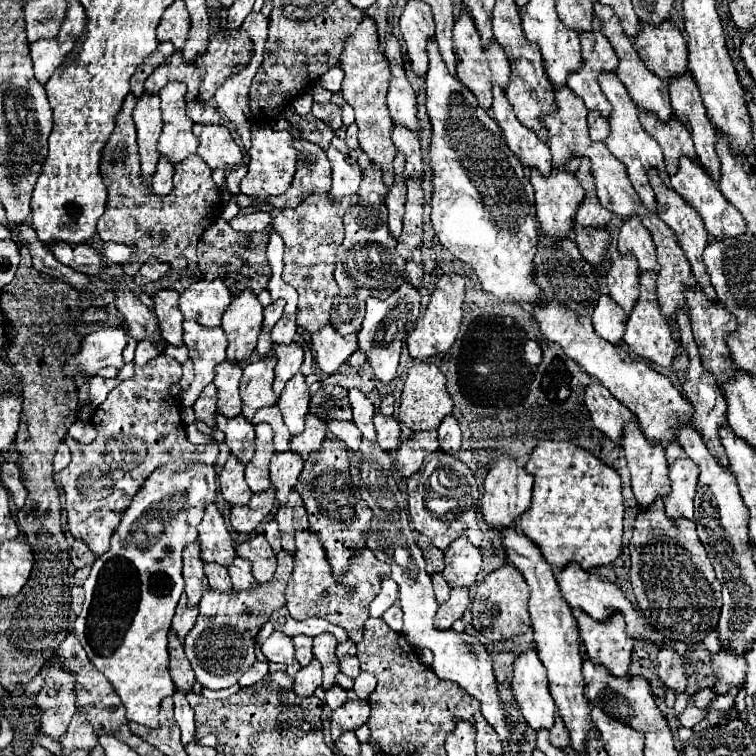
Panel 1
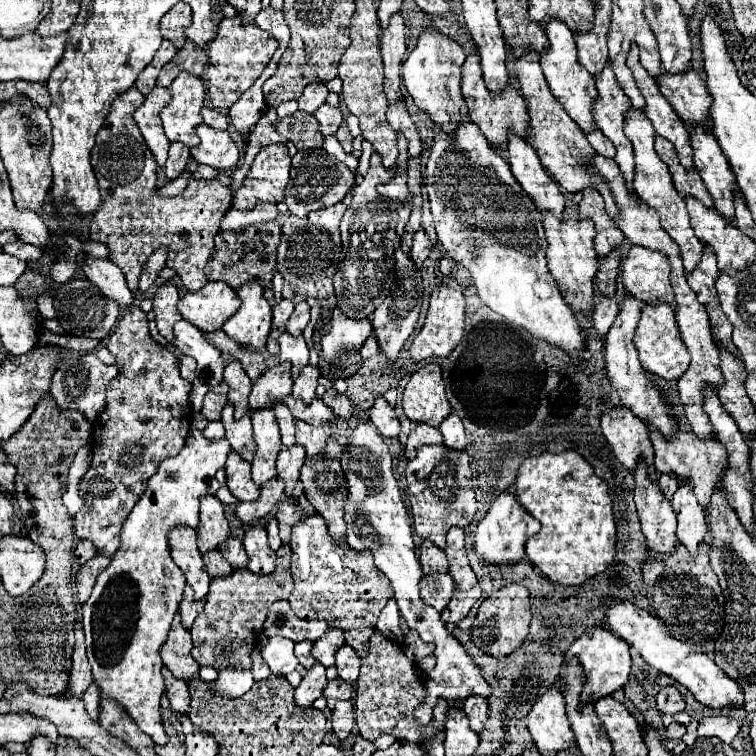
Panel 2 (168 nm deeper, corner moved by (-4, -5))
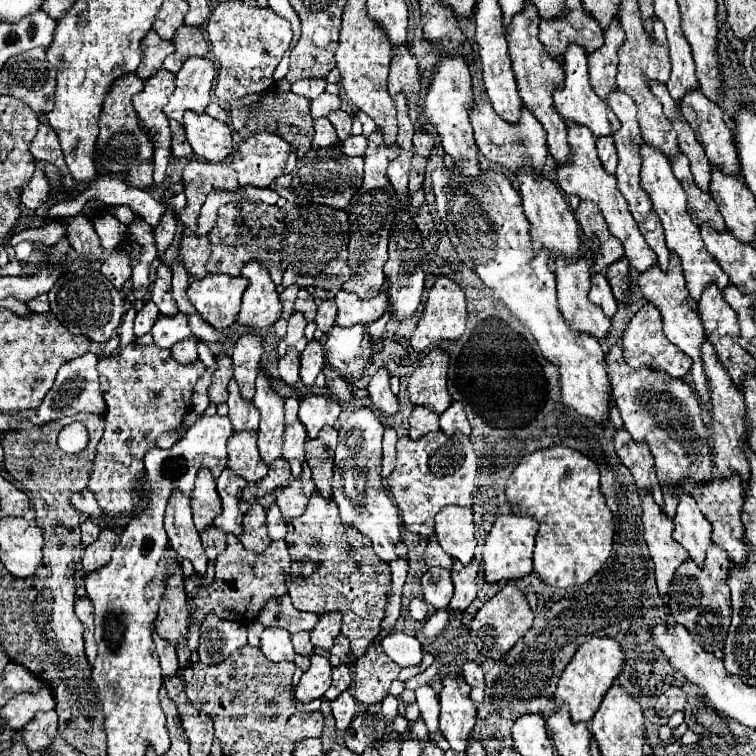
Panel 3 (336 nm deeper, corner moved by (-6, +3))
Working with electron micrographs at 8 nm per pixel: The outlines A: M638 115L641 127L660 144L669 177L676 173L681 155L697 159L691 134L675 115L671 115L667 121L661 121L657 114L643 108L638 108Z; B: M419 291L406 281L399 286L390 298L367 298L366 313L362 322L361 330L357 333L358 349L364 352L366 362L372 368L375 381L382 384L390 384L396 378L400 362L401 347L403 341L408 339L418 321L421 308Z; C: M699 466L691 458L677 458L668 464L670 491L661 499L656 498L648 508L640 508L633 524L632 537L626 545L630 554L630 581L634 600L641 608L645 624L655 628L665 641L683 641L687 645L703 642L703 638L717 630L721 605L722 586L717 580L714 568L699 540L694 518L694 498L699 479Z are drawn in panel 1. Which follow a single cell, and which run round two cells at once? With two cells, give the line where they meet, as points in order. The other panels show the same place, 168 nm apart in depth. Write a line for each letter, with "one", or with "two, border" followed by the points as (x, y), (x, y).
A: one
B: one
C: two, border (664, 499), (664, 511), (671, 518), (684, 516), (691, 519)

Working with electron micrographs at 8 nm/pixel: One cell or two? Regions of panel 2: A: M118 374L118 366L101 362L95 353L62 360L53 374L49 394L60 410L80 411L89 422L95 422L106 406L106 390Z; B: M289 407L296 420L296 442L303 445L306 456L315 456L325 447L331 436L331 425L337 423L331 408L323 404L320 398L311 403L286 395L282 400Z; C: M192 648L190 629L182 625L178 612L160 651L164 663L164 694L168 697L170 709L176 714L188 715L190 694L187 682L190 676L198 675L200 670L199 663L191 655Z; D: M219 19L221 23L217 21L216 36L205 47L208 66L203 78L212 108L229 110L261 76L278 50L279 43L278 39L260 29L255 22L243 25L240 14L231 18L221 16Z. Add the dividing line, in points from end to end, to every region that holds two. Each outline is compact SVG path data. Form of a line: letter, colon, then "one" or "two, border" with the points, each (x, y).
A: one
B: two, border (296, 420), (305, 420), (315, 425), (322, 423), (330, 425)
C: two, border (164, 666), (175, 676), (186, 682)
D: one

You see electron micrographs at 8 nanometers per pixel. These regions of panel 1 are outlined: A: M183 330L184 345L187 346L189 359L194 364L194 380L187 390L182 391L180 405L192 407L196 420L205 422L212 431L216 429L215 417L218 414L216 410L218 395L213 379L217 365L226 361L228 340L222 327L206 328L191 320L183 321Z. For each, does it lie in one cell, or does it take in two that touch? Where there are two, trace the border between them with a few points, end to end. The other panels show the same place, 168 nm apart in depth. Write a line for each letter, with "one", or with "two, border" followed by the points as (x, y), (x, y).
A: two, border (212, 383), (208, 384), (200, 392), (192, 403), (192, 407)

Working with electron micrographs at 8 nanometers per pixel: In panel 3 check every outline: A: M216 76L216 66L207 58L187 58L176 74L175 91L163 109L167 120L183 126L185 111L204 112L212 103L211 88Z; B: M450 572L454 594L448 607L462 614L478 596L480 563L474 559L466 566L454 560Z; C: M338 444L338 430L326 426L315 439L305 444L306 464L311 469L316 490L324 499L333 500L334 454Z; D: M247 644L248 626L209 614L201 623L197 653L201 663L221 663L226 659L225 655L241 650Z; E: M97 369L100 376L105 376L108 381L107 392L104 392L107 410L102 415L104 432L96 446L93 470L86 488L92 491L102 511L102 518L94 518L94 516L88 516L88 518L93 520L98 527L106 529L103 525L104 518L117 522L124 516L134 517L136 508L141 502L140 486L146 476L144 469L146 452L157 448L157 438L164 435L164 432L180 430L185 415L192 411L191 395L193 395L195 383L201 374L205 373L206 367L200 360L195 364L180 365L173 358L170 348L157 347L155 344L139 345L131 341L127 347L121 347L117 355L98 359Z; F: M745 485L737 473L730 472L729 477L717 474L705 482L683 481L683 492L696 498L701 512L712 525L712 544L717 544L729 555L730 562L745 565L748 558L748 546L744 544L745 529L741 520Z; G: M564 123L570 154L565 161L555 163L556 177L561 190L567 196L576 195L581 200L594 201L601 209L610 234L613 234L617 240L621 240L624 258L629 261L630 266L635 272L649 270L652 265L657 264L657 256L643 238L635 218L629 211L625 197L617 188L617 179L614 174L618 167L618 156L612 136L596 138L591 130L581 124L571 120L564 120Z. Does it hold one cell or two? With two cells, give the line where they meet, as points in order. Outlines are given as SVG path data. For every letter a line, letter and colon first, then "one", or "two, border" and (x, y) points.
A: one
B: one
C: one
D: one
E: one
F: one
G: two, border (596, 138), (597, 157), (601, 165), (613, 174)

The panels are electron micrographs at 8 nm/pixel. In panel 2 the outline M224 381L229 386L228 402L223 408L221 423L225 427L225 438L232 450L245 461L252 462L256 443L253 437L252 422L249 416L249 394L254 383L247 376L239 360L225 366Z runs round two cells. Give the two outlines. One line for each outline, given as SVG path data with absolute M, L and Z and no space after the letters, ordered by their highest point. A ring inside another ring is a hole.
M239 360L231 361L225 366L224 381L229 386L228 402L234 405L235 419L250 414L249 394L254 383L247 376Z
M227 402L220 421L226 431L224 439L227 439L231 449L236 451L245 461L252 462L255 457L256 443L250 416L235 419L234 405Z

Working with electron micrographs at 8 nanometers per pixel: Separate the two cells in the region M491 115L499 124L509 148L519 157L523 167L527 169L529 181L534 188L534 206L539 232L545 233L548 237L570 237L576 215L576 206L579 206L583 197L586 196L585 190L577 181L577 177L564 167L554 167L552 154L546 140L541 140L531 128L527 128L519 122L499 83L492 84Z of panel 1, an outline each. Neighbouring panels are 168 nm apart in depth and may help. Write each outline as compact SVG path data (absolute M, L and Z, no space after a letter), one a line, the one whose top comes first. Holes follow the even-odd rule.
M499 83L492 84L491 115L499 124L507 145L519 157L523 167L535 167L543 175L550 174L554 165L546 140L541 140L531 128L519 122Z
M530 167L527 168L527 175L534 188L534 206L539 232L545 233L548 237L570 237L576 206L579 206L586 196L575 174L564 167L554 167L550 174L543 175L537 168Z

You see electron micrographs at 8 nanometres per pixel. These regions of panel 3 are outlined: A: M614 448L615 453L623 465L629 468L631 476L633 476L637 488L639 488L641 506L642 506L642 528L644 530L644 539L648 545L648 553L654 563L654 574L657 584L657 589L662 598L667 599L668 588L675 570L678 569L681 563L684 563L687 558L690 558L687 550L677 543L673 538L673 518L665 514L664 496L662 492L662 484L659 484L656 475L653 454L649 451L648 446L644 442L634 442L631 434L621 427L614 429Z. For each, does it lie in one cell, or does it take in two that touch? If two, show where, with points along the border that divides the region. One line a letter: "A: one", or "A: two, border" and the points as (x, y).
A: two, border (641, 493), (648, 491), (663, 508)

